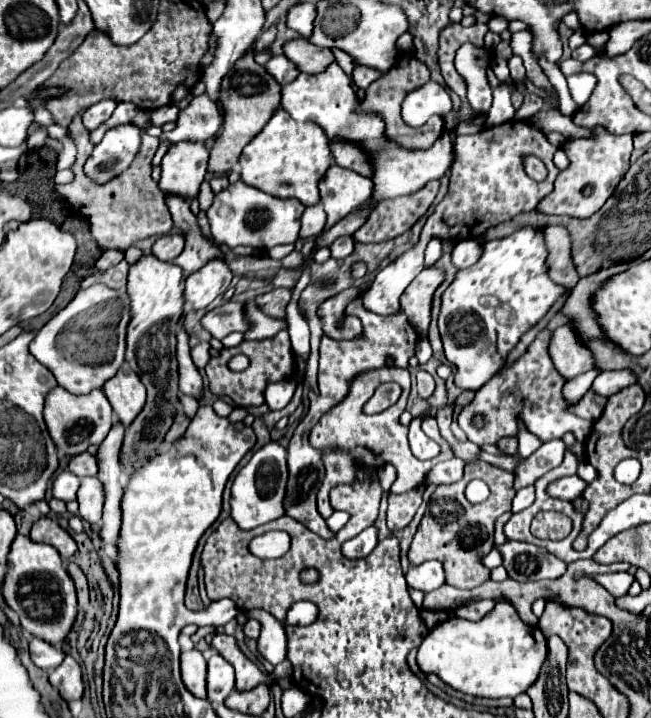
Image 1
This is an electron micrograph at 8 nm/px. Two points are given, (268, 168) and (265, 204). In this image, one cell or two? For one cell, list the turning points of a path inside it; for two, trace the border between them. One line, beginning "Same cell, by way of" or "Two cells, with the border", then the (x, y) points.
Two cells, with the border (241, 180), (247, 183), (247, 185), (257, 187), (257, 189), (261, 189), (261, 191), (269, 195), (298, 199), (306, 208)

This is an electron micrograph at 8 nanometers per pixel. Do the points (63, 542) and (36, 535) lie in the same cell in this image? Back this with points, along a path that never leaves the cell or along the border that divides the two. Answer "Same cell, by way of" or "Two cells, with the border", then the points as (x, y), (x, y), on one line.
Same cell, by way of (50, 535)

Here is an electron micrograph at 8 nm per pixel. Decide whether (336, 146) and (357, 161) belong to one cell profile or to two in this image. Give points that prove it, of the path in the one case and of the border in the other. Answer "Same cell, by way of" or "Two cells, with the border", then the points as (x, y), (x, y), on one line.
Same cell, by way of (358, 160)

